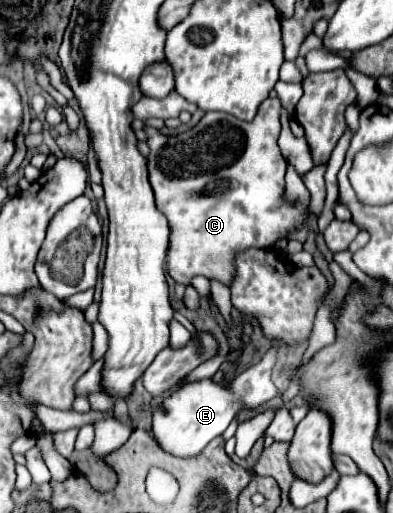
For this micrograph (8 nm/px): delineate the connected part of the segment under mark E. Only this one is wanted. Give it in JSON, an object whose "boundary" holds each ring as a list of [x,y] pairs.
{"boundary":[[[268,350],[260,364],[246,368],[234,376],[224,376],[224,382],[214,382],[214,378],[204,378],[182,386],[182,390],[174,392],[160,410],[152,416],[152,432],[158,444],[174,454],[174,456],[194,456],[204,450],[204,446],[220,436],[234,418],[240,416],[242,410],[256,410],[264,402],[276,397],[276,388],[272,384],[272,368],[276,364],[274,350]]]}

